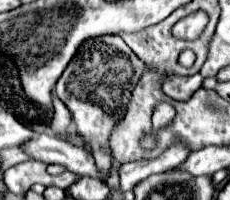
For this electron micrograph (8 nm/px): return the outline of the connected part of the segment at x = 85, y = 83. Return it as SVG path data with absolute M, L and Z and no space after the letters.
M104 34L84 42L84 46L80 46L80 54L72 58L72 64L66 66L64 76L60 76L56 82L54 92L72 112L78 134L92 146L92 154L100 172L110 170L112 158L102 152L102 148L108 148L108 134L122 116L122 106L128 104L130 90L134 88L132 80L138 82L144 70L144 62L132 54L118 34Z

